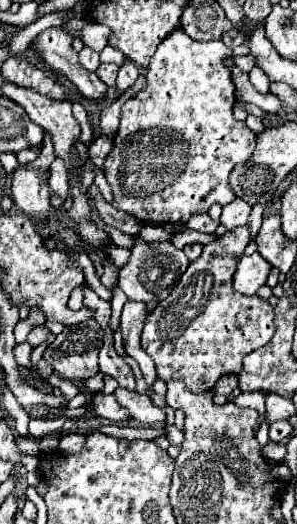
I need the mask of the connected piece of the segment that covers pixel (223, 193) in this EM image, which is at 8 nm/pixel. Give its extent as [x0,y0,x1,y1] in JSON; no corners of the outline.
[103,27,255,225]

